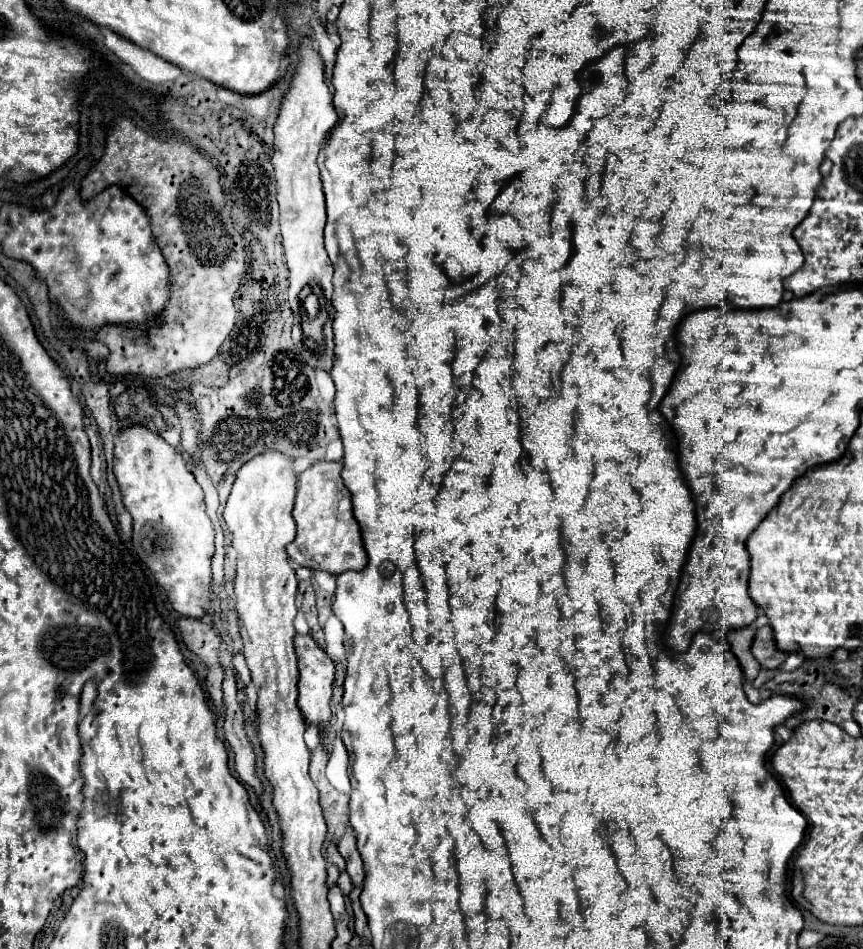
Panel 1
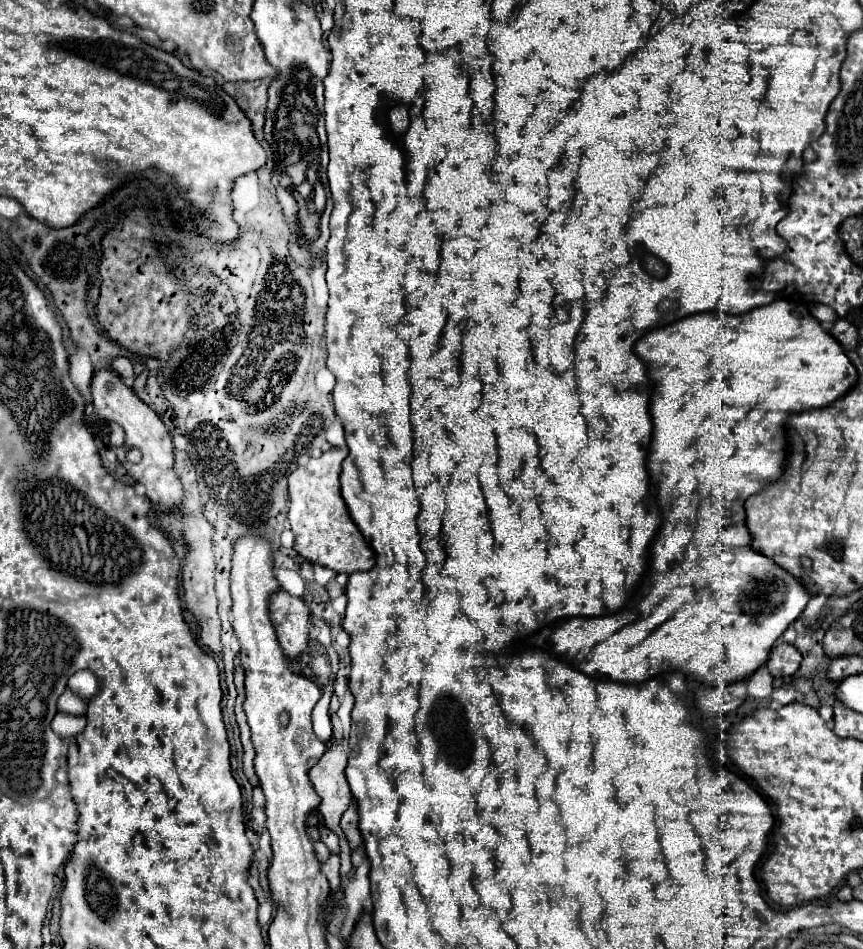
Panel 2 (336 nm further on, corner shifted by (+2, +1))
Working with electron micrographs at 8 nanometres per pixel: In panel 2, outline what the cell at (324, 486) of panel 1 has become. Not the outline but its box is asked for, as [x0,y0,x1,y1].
[288,448,376,572]

